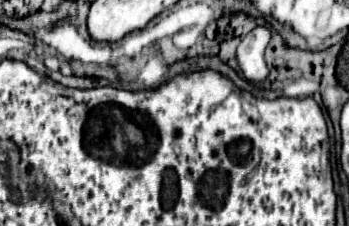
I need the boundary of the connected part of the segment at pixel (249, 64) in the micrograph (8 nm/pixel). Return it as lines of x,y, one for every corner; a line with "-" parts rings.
256,27
238,45
236,59
238,59
244,79
250,83
262,83
270,75
270,69
264,63
264,49
266,49
268,41
270,41
268,29

